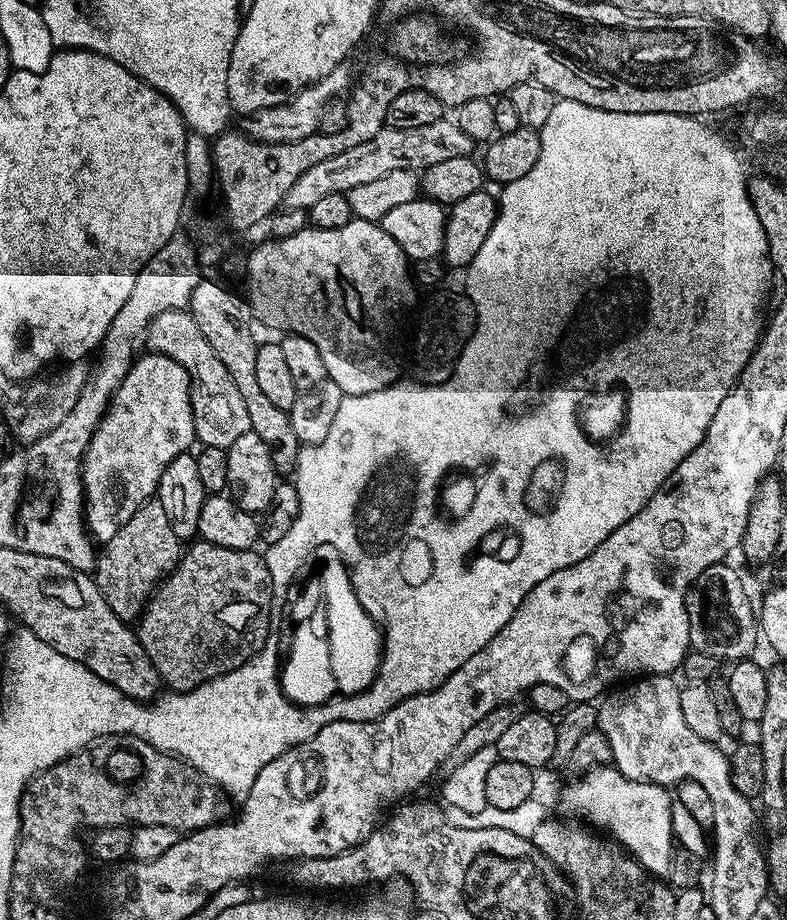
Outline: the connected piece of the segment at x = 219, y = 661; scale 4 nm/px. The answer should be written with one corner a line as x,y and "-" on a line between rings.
203,542
187,545
175,568
156,586
138,617
140,644
158,670
161,681
171,691
187,692
206,680
223,676
247,664
268,640
268,622
272,619
272,579
268,563
256,550
230,550

